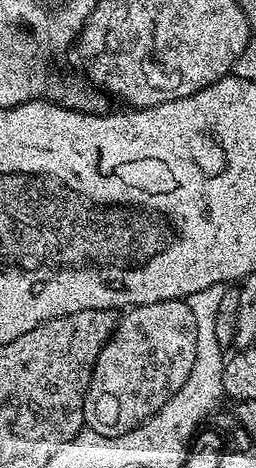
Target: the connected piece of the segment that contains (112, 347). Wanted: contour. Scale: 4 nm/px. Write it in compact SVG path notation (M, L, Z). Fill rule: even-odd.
M186 299L137 304L126 309L118 317L114 332L105 342L93 366L89 390L83 403L86 431L117 438L121 434L129 434L129 430L141 426L151 416L156 416L161 406L169 403L173 394L177 394L177 390L185 386L185 378L189 378L189 370L193 370L193 358L196 354L197 323Z

